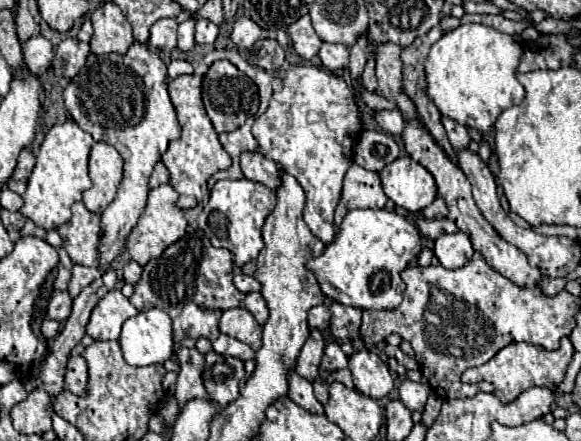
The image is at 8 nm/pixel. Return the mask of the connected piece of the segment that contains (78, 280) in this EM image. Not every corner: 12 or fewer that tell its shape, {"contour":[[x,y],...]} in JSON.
{"contour":[[72,267],[68,293],[74,299],[102,275],[100,269]]}

